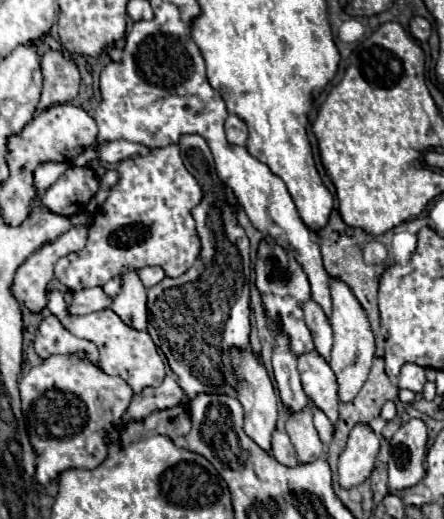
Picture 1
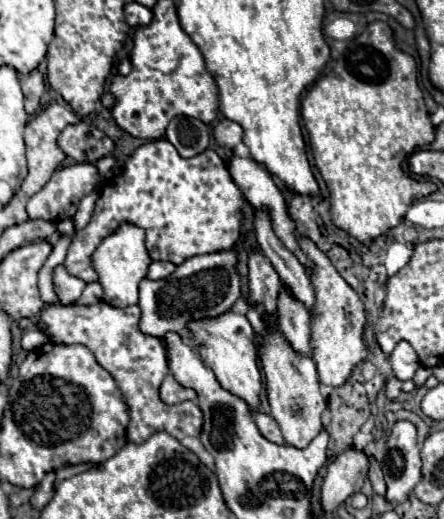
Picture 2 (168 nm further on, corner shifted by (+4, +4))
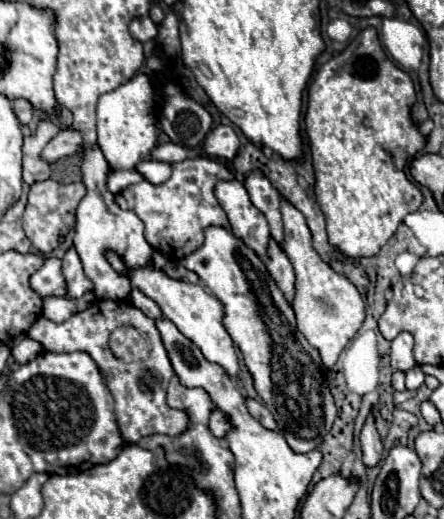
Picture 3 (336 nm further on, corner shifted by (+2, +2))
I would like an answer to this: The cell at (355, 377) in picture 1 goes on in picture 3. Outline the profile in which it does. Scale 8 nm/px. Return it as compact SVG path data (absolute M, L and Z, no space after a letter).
M281 200L283 228L285 228L285 254L289 256L295 270L295 300L293 310L297 316L297 328L307 338L307 342L319 350L321 360L327 370L333 370L339 354L349 344L349 340L357 334L365 320L365 304L357 288L341 274L337 274L329 264L325 264L313 248L313 240L309 228L305 226L303 214L289 206L289 202Z

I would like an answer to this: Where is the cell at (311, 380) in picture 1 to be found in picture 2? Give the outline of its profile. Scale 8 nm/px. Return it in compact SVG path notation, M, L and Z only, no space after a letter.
M289 286L279 288L277 298L277 322L279 328L285 332L287 340L293 344L293 348L301 354L311 356L311 344L309 344L309 310L303 306L303 302L295 300Z

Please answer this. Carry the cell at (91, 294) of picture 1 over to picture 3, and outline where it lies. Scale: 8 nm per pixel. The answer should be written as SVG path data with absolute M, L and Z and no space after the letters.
M53 256L47 258L45 264L41 266L41 270L37 270L37 274L33 274L31 286L33 286L33 290L37 290L37 294L41 294L41 298L65 296L67 282L65 282L65 276L61 272L61 260L53 258Z

